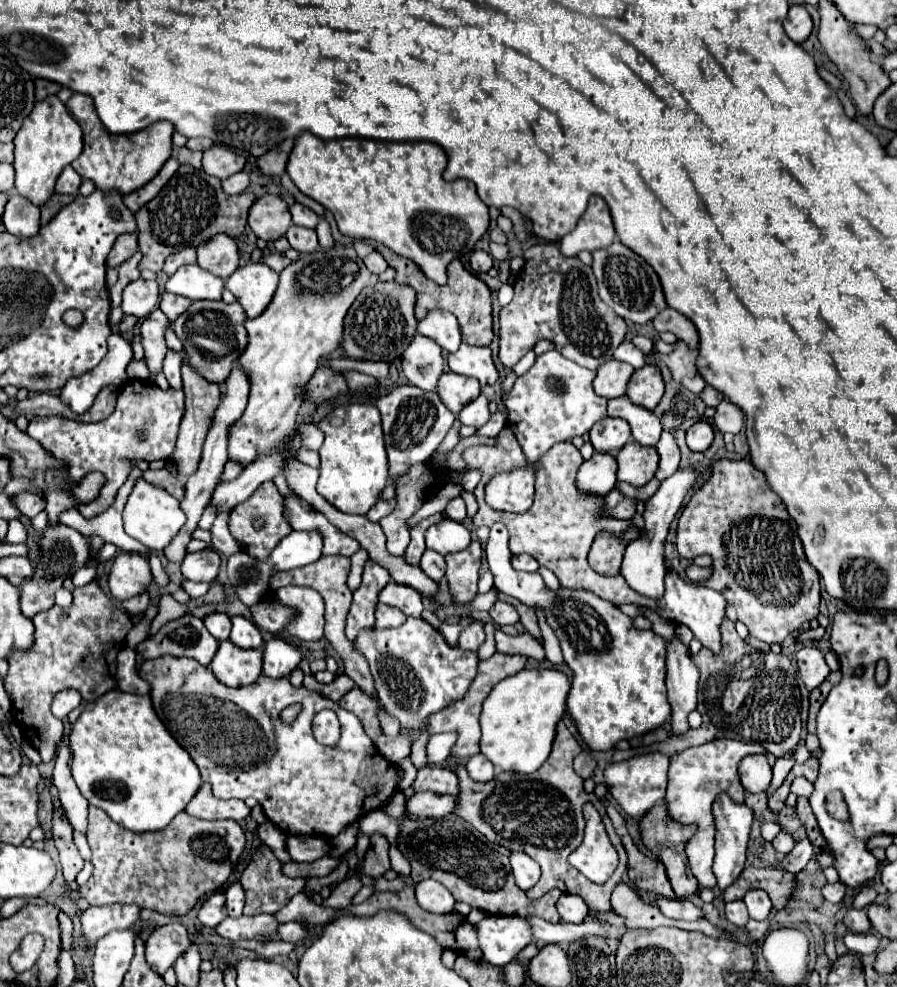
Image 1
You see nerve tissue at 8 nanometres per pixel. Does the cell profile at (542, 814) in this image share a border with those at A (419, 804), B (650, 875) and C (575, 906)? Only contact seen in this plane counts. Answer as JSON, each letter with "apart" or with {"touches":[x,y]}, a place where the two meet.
{"A":{"touches":[455,805]},"B":{"touches":[616,833]},"C":{"touches":[582,900]}}

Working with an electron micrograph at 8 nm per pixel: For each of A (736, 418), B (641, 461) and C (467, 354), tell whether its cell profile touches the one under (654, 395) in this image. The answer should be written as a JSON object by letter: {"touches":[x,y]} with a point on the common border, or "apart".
{"A":"apart","B":"apart","C":"apart"}

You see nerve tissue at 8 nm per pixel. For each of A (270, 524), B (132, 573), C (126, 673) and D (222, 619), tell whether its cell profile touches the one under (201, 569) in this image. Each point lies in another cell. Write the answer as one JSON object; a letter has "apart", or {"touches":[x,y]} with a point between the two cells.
{"A":"apart","B":"apart","C":"apart","D":"apart"}

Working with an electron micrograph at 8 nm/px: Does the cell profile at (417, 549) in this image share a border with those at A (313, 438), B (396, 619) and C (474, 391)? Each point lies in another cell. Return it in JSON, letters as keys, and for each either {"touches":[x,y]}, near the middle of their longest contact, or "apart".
{"A":"apart","B":"apart","C":"apart"}

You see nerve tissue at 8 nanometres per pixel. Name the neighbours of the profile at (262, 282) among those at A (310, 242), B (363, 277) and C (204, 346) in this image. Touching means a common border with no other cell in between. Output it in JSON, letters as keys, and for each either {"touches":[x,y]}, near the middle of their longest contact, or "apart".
{"A":"apart","B":{"touches":[270,301]},"C":{"touches":[242,308]}}

